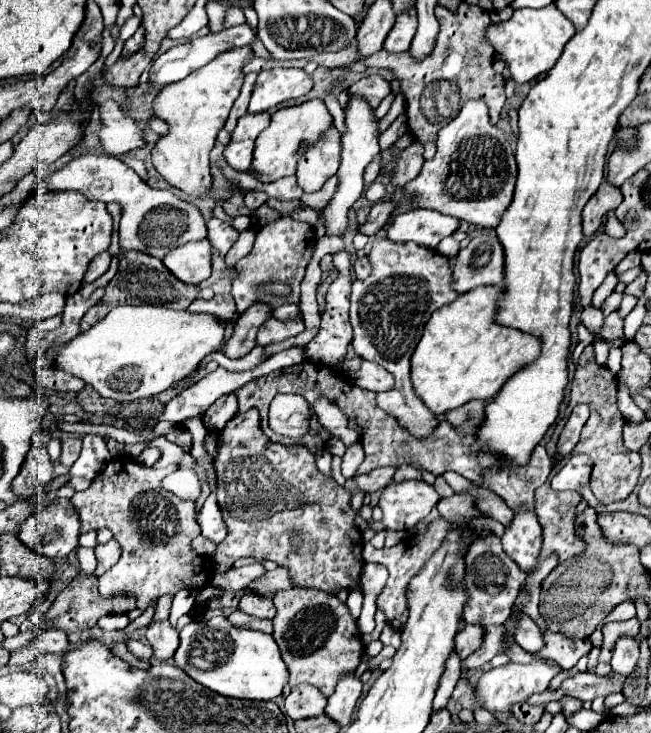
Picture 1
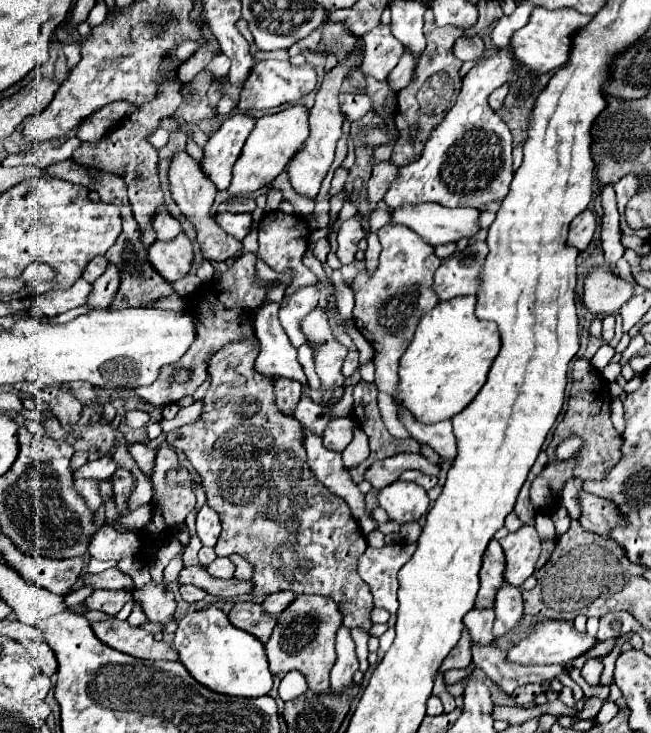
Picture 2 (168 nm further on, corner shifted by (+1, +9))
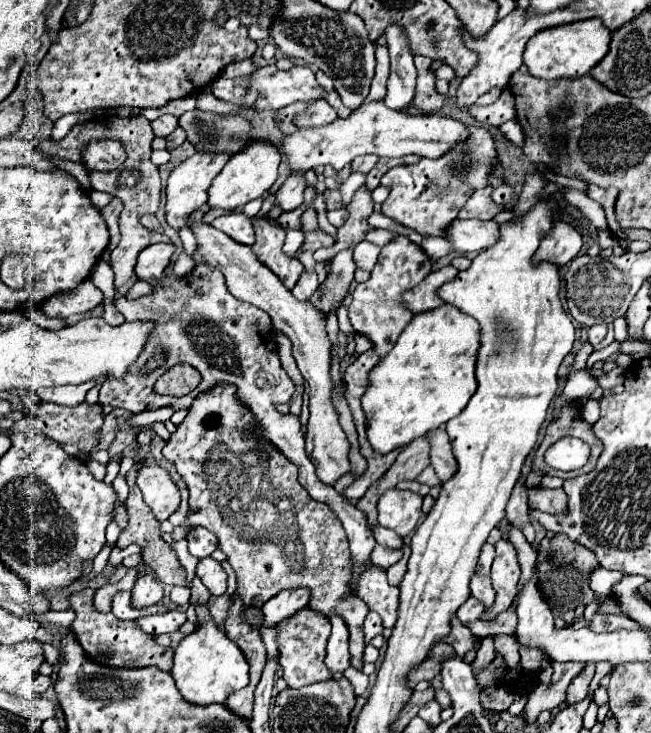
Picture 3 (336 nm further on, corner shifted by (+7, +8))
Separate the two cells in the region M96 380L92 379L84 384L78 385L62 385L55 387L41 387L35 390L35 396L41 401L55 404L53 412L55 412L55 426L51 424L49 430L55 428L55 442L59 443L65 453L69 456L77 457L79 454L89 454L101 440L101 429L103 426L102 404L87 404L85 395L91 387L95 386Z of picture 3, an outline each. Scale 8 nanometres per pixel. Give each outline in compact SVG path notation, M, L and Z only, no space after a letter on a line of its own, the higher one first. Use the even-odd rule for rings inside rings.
M92 379L84 384L62 385L55 387L41 387L35 390L35 396L41 401L58 404L61 406L77 406L85 401L85 395L91 387L95 386L96 380Z
M85 401L72 407L55 404L53 412L55 412L55 426L51 424L49 430L55 428L55 438L53 440L59 443L69 456L77 457L79 454L89 454L99 444L102 435L101 429L104 423L103 418L105 418L102 404L91 405Z

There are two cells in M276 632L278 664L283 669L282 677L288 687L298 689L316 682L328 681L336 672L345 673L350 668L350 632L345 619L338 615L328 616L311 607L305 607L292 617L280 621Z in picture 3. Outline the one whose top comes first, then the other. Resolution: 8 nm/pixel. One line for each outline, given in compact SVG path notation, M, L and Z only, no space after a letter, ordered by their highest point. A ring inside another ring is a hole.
M305 607L278 623L276 628L278 664L283 669L282 677L288 687L298 689L331 679L332 673L324 661L331 629L328 615L318 613L311 607Z
M331 615L329 623L331 623L331 632L328 638L326 648L325 664L332 675L345 673L350 668L350 655L348 648L348 640L350 632L345 623L345 619L338 615Z

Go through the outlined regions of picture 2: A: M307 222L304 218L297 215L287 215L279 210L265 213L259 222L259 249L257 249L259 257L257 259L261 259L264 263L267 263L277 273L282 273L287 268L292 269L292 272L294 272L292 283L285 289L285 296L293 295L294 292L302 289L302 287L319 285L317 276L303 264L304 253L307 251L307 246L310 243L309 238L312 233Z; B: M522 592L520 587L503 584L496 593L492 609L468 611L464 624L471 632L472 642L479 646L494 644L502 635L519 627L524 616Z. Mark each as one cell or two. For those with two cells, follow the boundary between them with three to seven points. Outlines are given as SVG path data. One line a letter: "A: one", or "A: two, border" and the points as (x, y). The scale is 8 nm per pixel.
A: one
B: two, border (493, 608), (495, 615), (492, 631), (498, 637)

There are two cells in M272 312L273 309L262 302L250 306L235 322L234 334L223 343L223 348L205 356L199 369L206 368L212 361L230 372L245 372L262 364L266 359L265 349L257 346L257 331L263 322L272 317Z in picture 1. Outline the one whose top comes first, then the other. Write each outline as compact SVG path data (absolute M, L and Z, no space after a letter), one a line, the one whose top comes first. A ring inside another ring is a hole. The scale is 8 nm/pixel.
M256 302L242 313L235 322L234 334L223 343L221 352L231 359L242 358L257 346L257 331L272 317L273 309L269 305Z
M255 346L252 348L251 352L246 354L246 356L242 356L242 358L231 359L226 357L221 350L215 351L214 353L208 354L205 356L203 360L200 362L199 369L206 368L209 362L214 362L221 366L221 368L225 368L230 372L245 372L248 370L253 370L256 366L262 364L264 359L265 349L263 346Z

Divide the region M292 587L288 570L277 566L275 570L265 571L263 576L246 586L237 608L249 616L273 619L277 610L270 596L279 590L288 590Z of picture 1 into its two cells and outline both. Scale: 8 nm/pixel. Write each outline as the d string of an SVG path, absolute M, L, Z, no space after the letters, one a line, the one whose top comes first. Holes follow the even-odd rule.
M277 566L275 570L265 571L263 576L250 582L245 590L259 594L260 597L267 597L272 594L275 595L279 590L288 590L292 587L292 580L289 578L288 570Z
M245 590L242 599L237 607L241 612L261 619L273 619L277 613L270 596L260 597L259 594Z

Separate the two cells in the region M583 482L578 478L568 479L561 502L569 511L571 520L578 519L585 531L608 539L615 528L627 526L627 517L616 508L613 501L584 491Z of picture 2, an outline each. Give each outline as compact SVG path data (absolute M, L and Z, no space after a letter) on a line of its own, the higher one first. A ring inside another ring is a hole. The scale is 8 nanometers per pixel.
M578 478L568 479L561 495L561 502L565 509L569 511L571 520L579 519L580 512L582 512L579 495L583 490L583 482Z
M582 490L580 495L580 516L578 521L585 531L595 533L604 539L610 538L615 528L627 526L627 517L613 501L604 499Z

